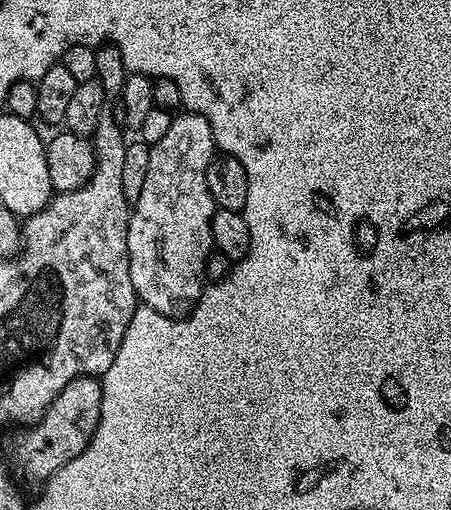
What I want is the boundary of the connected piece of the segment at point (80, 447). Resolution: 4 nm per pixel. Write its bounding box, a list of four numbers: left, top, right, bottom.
[19,375,102,481]

